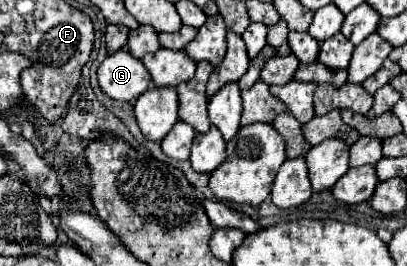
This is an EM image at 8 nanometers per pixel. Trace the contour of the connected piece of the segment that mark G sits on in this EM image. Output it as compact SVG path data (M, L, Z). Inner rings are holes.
M127 49L107 55L97 69L97 81L101 91L105 91L111 99L125 103L135 101L151 85L149 71Z

